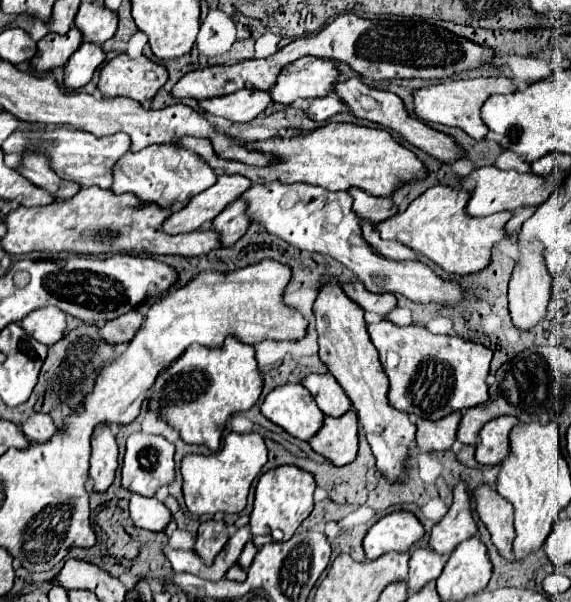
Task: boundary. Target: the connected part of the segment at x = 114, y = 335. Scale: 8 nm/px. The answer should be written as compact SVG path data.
M132 309L126 315L120 315L118 319L106 321L100 329L100 337L106 339L108 343L126 343L128 339L132 339L132 335L142 327L144 323L144 315L138 309Z

